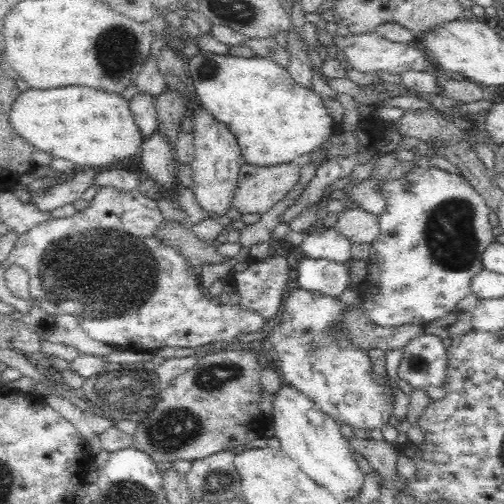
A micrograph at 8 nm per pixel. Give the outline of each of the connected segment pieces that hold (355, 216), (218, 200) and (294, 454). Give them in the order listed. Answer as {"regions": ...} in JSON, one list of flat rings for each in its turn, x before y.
{"regions":[[[358,208,344,209,334,227,352,244,371,244,380,235,379,216]],[[203,106,194,108,191,113,192,140,195,148,195,157,191,162,193,170,193,186,198,204,208,214,225,218,225,213,232,205,232,198,237,186,240,166,244,163,241,148,238,148,236,138,232,132,218,122]],[[282,382,273,396,272,424,284,452,316,484,326,488,340,501,354,498,362,488,365,474,354,461,349,441,340,433,340,426,328,414,322,413,306,394,287,382]]]}

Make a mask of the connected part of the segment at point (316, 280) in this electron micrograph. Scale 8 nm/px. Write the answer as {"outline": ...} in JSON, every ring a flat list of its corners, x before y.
{"outline":[[305,257,298,264,299,288,337,298,352,285,348,264]]}

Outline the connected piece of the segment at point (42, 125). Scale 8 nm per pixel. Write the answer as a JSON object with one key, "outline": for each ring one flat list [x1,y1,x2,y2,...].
{"outline":[[66,86,50,90,28,89,19,94,9,112,10,124,17,133,37,150,49,152,54,158,66,158,74,162,77,169,94,168,139,155,143,136,134,120,129,101,120,94,108,94,104,90,94,90,86,86]]}

